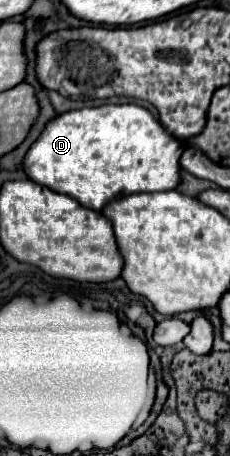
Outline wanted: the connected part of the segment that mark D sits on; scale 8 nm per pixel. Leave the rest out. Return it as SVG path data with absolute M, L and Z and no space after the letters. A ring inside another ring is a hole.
M99 105L61 113L49 119L23 157L25 175L79 201L83 207L101 211L111 199L143 191L171 191L179 183L181 141L161 129L153 115L135 105Z

